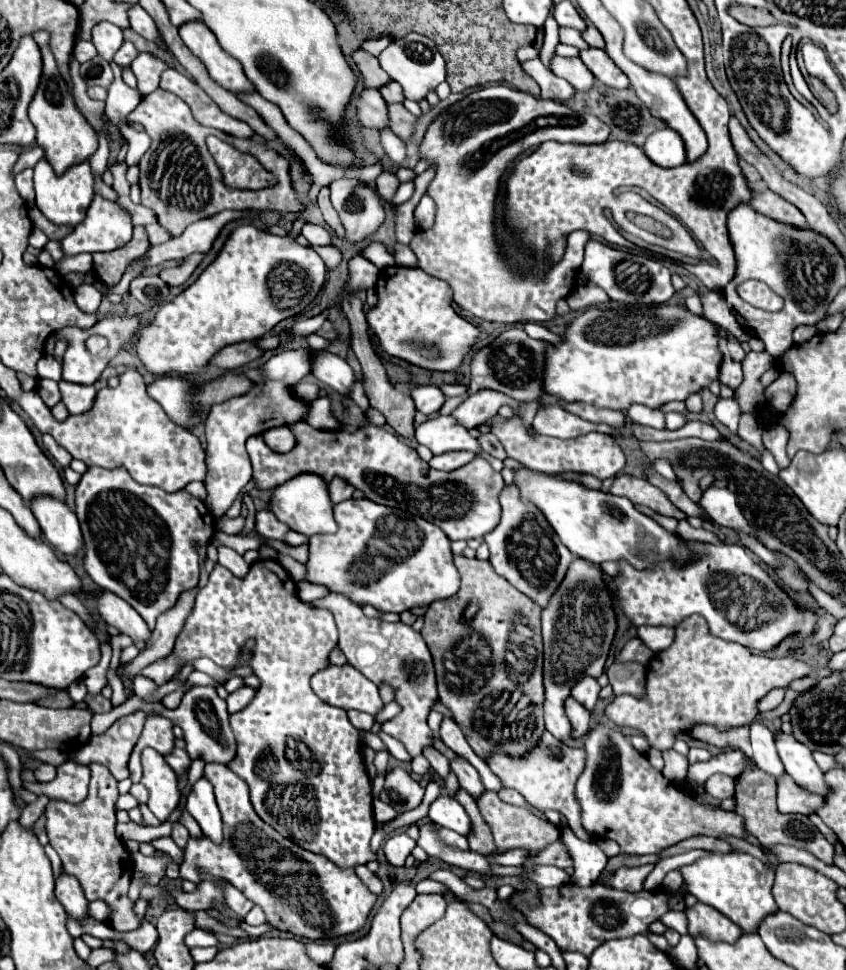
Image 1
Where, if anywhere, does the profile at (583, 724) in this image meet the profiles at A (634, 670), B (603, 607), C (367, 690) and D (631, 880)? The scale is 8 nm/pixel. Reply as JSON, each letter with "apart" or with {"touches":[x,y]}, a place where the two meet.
{"A":"apart","B":{"touches":[567,717]},"C":"apart","D":"apart"}

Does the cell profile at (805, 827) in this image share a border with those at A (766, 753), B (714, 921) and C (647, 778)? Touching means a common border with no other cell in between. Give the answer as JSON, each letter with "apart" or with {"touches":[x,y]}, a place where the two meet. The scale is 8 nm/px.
{"A":{"touches":[762,770]},"B":"apart","C":{"touches":[742,820]}}

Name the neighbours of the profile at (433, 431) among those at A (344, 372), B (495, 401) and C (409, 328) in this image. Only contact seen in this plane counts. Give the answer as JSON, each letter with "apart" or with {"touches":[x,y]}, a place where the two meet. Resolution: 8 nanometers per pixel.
{"A":"apart","B":{"touches":[459,422]},"C":"apart"}

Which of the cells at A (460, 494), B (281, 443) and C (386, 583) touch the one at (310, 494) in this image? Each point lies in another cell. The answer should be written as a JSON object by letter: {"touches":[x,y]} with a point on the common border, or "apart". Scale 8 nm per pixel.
{"A":{"touches":[302,472]},"B":"apart","C":{"touches":[334,521]}}

